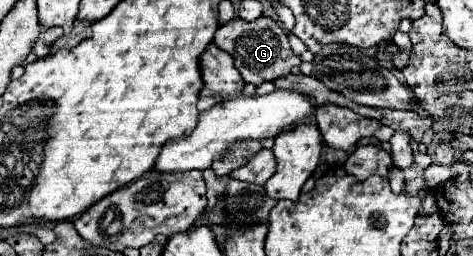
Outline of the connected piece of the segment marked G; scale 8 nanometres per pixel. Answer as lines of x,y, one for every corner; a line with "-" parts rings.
235,17
217,29
213,43
233,57
235,67
239,69
245,83
261,85
263,81
273,81
277,77
289,75
293,67
301,65
301,57
291,51
289,35
271,17
259,17
255,21

